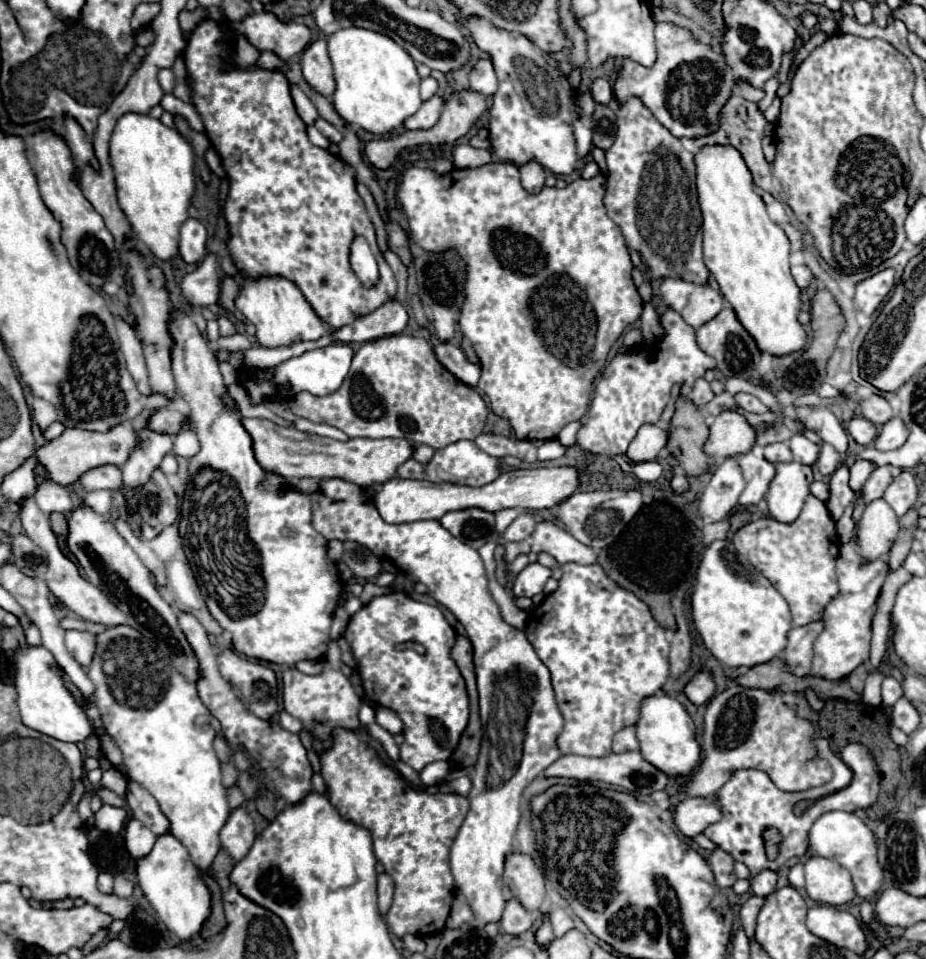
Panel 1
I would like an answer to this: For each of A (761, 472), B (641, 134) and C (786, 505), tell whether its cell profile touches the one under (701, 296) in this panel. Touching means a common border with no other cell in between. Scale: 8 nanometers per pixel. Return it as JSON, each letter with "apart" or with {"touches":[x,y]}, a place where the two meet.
{"A":"apart","B":{"touches":[685,280]},"C":"apart"}

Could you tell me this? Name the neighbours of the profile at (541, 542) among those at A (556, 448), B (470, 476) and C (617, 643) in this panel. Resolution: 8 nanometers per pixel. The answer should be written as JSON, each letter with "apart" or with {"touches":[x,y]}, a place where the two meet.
{"A":"apart","B":"apart","C":{"touches":[578,563]}}

